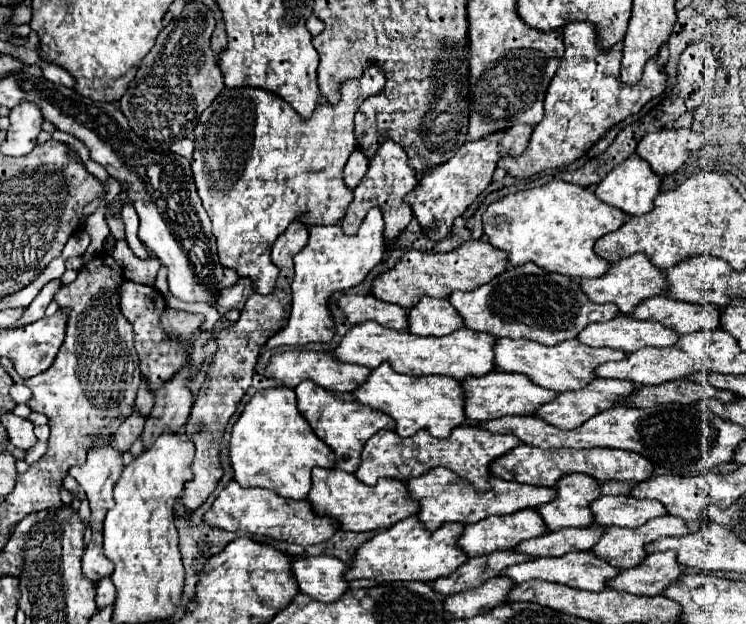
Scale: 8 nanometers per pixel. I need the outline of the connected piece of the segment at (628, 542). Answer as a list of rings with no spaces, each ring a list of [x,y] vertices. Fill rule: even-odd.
[[[658,516],[648,520],[638,528],[618,528],[618,526],[600,526],[602,536],[596,546],[590,550],[596,558],[616,566],[616,568],[632,568],[644,560],[644,546],[662,536],[684,536],[688,528],[682,518],[676,516]]]

